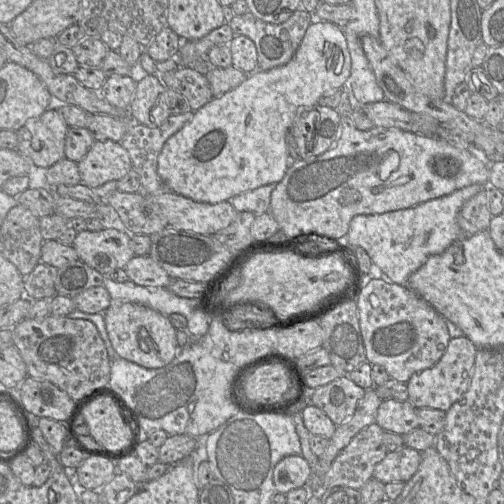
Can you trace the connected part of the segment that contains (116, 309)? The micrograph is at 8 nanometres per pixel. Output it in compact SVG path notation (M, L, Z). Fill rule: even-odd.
M114 303L104 312L107 335L116 354L147 369L171 363L179 352L176 329L167 316L137 303Z

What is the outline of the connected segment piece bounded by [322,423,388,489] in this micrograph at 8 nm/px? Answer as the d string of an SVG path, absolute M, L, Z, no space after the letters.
M373 423L342 449L322 479L322 487L346 486L360 489L373 478L375 466L388 454L383 442L384 430Z

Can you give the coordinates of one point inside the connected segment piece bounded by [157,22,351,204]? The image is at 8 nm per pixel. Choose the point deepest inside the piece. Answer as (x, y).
(236, 143)

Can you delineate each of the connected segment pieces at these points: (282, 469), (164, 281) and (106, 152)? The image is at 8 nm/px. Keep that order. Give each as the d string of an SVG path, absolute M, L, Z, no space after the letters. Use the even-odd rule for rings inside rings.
M302 455L282 458L275 466L273 482L277 493L287 494L290 490L308 485L312 469Z
M149 255L134 256L124 270L130 281L145 287L166 287L171 277Z
M97 140L78 162L80 181L94 189L108 181L120 180L132 170L128 151L113 140Z

